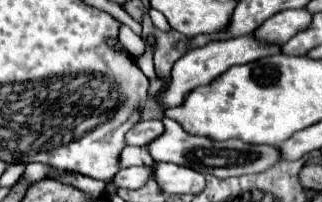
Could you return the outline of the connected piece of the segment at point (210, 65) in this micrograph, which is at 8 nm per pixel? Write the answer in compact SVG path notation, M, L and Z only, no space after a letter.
M251 34L249 36L241 36L241 38L231 38L231 40L225 40L225 42L209 42L209 44L201 46L201 48L193 48L193 50L189 50L185 56L181 56L175 62L175 66L171 70L171 84L167 86L165 92L159 92L159 96L157 96L159 104L161 104L163 110L179 106L179 104L183 104L185 94L189 94L197 86L209 84L211 80L221 76L227 68L231 68L235 64L255 62L255 60L259 60L263 56L277 54L279 50L281 50L279 46L263 46L263 44L259 44Z

